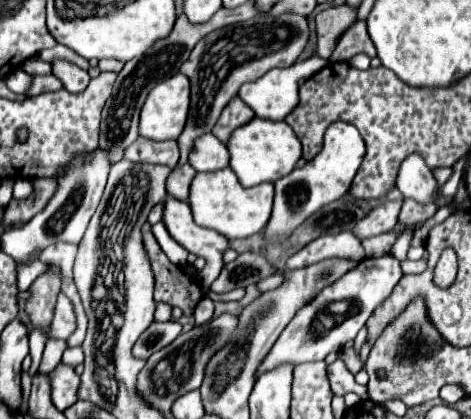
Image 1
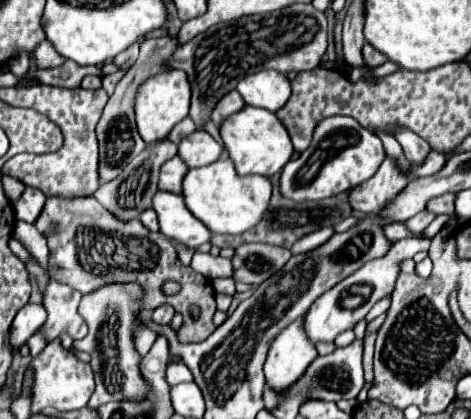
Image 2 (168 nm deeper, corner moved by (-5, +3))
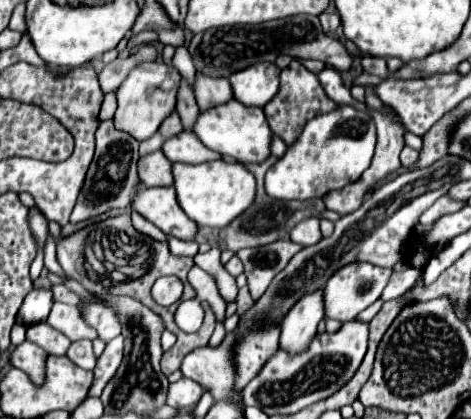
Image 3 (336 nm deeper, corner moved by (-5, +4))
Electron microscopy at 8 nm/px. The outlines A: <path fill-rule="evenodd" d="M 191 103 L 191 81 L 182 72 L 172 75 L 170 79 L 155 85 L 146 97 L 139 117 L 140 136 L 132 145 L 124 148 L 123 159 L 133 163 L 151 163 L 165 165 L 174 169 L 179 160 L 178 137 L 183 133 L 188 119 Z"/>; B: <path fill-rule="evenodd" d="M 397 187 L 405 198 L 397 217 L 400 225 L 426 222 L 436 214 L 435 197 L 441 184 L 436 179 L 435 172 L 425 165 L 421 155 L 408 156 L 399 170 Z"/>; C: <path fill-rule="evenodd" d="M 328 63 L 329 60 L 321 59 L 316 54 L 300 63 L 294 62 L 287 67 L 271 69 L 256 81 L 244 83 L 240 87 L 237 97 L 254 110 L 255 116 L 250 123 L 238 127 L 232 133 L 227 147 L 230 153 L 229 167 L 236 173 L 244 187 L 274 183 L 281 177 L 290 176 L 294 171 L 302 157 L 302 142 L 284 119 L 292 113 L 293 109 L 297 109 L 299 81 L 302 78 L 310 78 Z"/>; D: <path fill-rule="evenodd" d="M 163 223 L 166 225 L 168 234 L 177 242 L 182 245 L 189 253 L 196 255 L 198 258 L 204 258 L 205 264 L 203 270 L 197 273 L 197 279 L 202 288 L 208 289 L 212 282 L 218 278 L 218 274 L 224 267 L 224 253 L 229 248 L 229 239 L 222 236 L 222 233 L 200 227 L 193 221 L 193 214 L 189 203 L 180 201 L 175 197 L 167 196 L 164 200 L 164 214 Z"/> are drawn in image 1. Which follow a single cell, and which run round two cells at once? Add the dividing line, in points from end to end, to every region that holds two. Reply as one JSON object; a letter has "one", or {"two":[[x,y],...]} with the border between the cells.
{"A":{"two":[[140,136],[158,141],[176,140]]},"B":{"two":[[405,198],[408,197],[422,204],[434,203]]},"C":{"two":[[255,116],[269,119],[283,121]]},"D":"one"}

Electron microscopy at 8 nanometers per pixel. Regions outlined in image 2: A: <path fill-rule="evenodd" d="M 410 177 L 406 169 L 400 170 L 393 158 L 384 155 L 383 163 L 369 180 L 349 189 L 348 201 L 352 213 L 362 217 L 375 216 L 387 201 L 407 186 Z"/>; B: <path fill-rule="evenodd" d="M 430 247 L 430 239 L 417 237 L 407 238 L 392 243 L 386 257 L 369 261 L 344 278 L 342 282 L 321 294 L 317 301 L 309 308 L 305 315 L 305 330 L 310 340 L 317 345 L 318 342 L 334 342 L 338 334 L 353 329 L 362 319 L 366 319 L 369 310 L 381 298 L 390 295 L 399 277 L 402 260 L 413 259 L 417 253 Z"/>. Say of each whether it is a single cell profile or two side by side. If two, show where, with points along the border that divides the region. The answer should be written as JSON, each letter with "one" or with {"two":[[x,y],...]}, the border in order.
{"A":"one","B":"one"}

